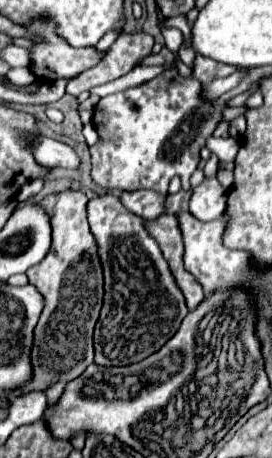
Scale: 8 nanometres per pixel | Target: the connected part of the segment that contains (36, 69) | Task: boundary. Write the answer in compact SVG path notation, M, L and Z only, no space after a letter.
M49 18L29 22L29 24L25 24L25 28L37 38L37 40L31 40L33 46L29 48L29 60L31 60L29 70L35 74L35 78L39 82L55 82L59 78L73 78L75 74L81 74L81 72L97 66L97 62L101 62L101 58L105 58L105 54L107 54L107 52L99 52L97 46L87 46L87 48L69 46L57 34L57 26L53 26L53 22L49 22Z

